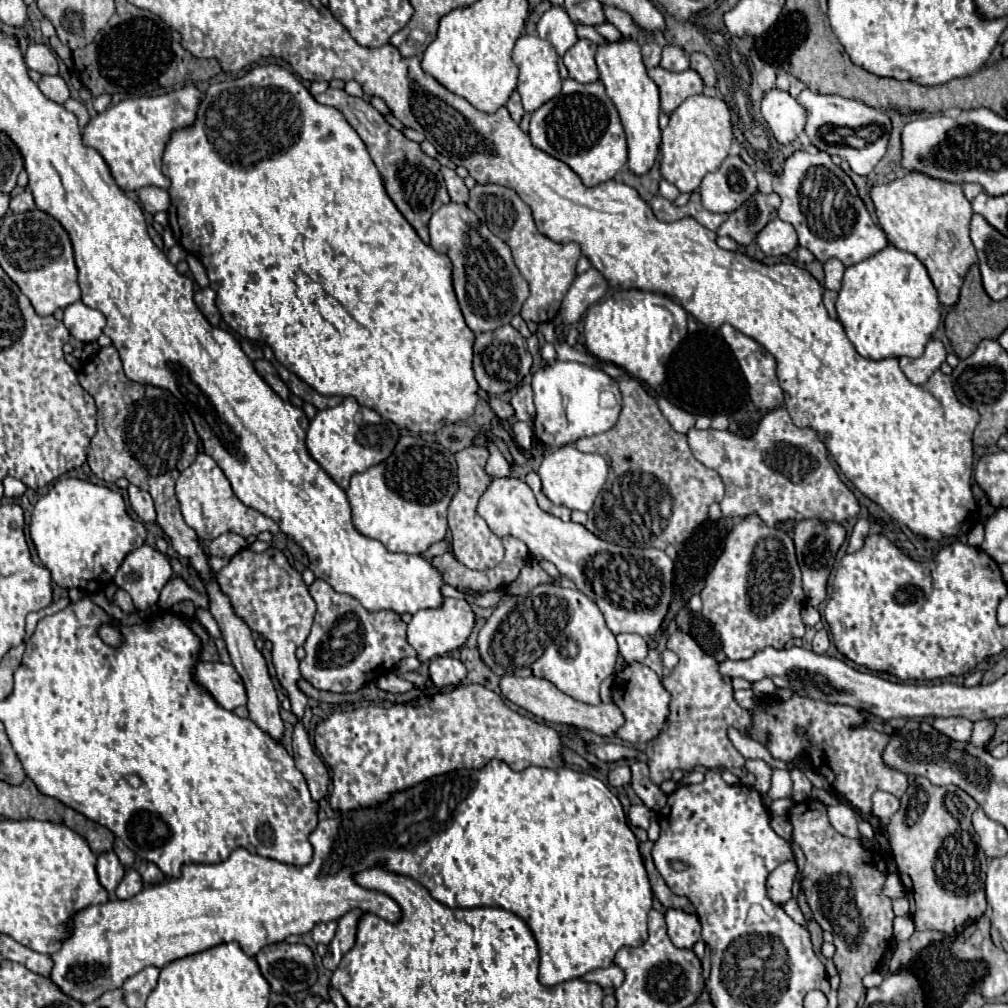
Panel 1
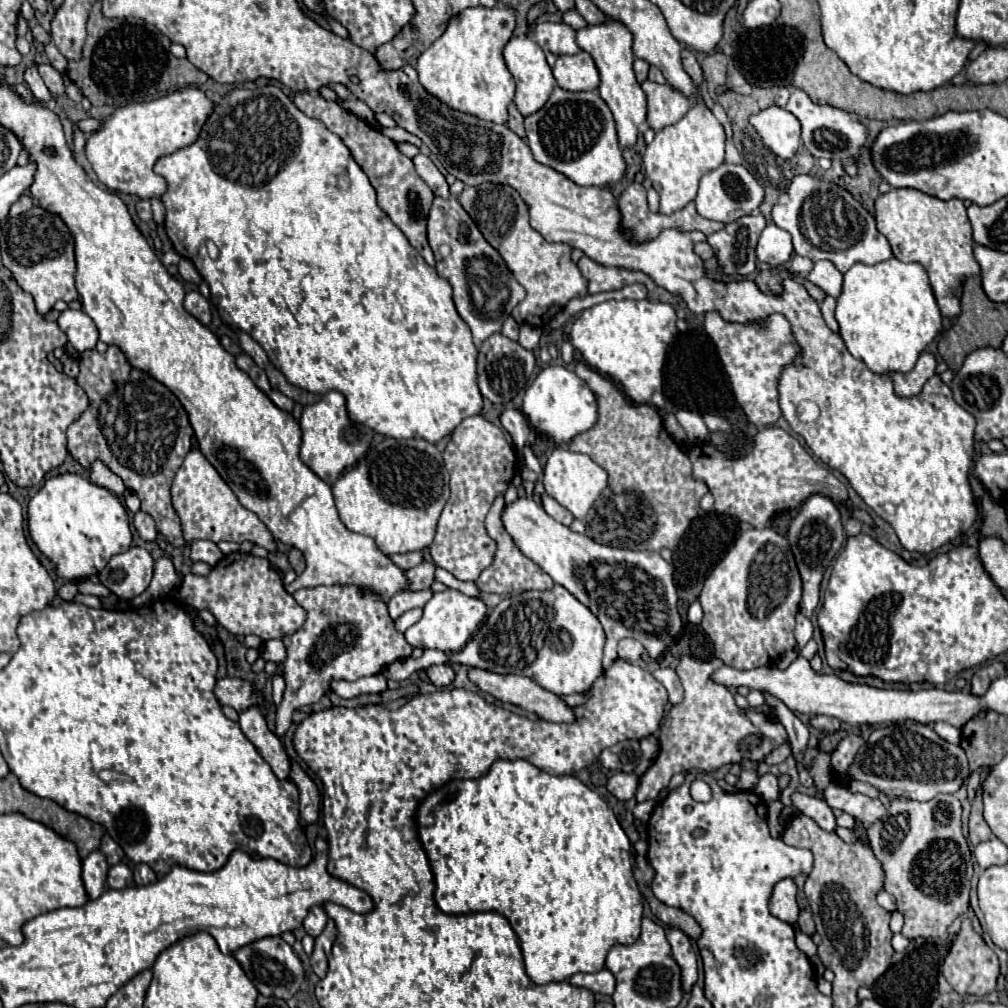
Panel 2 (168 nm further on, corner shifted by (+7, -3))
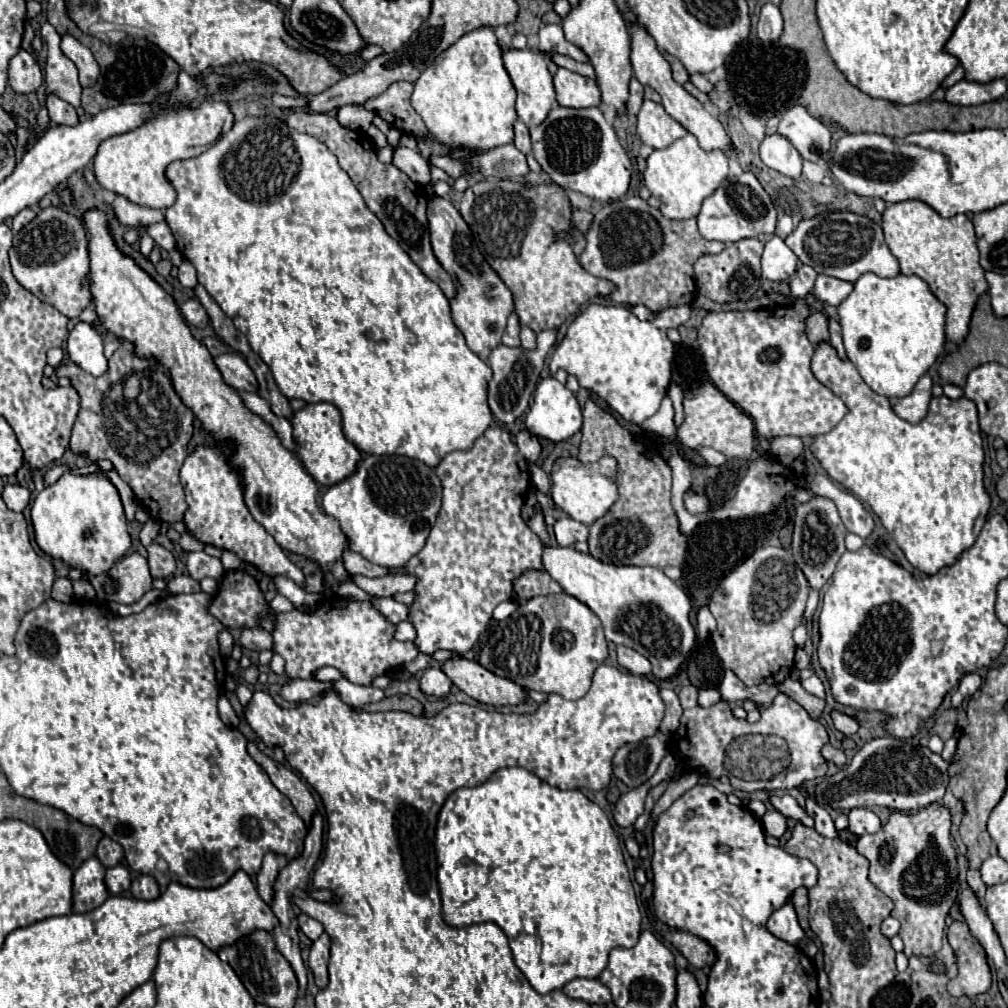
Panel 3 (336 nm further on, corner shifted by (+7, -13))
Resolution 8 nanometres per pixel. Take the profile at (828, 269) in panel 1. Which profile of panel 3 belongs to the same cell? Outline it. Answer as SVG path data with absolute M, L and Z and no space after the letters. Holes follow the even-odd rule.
M823 274L817 278L815 288L813 288L813 294L821 302L831 304L831 306L839 306L851 292L853 292L853 284L851 282L845 282L845 280L839 280L839 278L831 278L831 276L823 276Z

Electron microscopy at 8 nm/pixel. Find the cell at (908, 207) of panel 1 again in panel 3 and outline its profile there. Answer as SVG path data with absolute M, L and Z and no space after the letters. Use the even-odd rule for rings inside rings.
M905 200L887 206L883 212L883 232L891 254L899 260L901 274L915 274L925 280L931 292L947 306L947 340L961 344L969 332L977 298L989 290L985 270L979 264L973 222L965 214L943 218L921 200Z

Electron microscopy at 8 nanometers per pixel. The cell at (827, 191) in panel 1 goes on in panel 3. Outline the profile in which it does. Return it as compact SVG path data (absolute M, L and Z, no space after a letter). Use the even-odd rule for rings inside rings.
M829 212L809 220L801 220L785 242L797 254L797 258L803 264L811 266L817 274L833 276L847 282L855 282L865 272L873 272L883 278L899 274L899 262L887 248L881 226L859 214Z

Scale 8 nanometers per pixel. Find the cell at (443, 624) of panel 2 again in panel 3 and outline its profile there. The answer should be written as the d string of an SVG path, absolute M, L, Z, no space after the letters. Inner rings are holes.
M489 426L485 434L475 440L471 450L447 454L435 472L443 484L441 510L423 550L405 564L405 574L415 574L419 578L417 588L413 588L415 600L409 604L409 622L413 622L417 630L415 644L419 646L419 652L433 654L435 650L455 650L465 654L475 646L483 630L489 626L493 608L499 602L511 598L515 580L531 568L543 570L543 544L521 518L521 508L525 504L525 494L531 486L531 478L529 464L519 454L509 430Z

